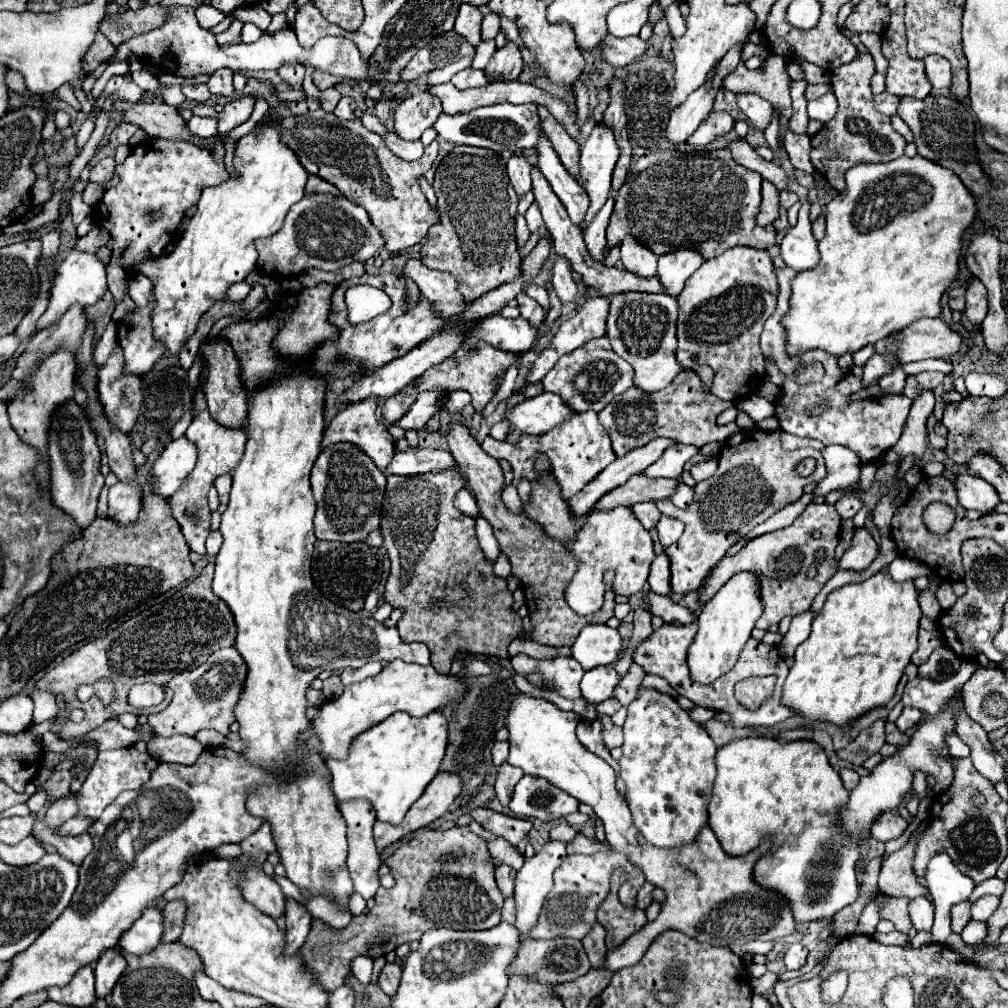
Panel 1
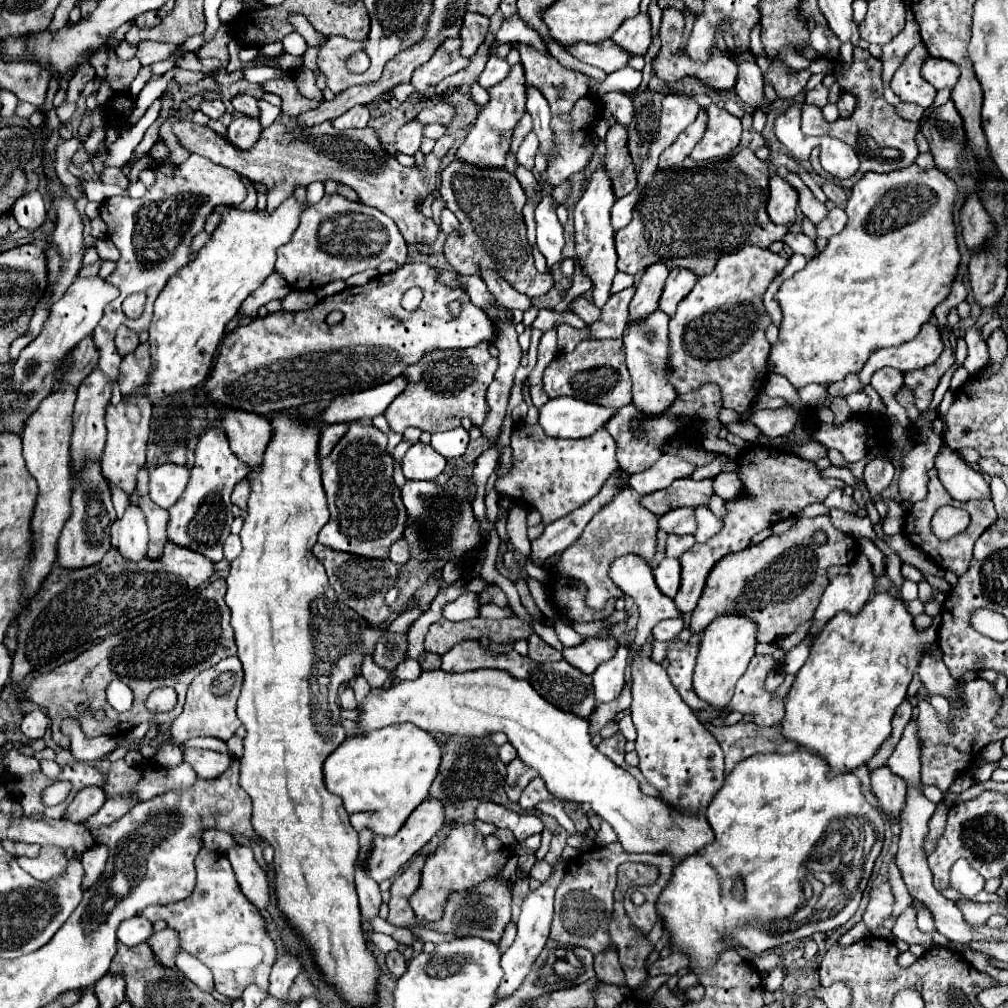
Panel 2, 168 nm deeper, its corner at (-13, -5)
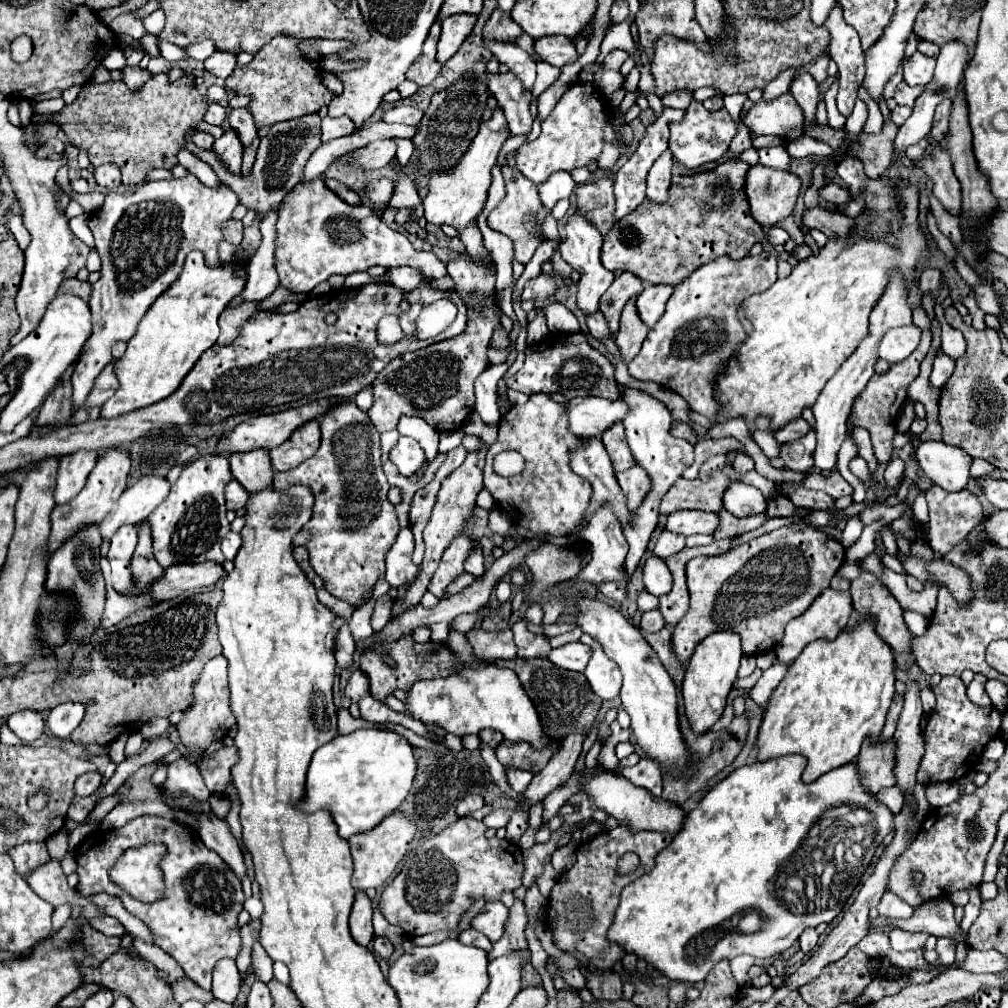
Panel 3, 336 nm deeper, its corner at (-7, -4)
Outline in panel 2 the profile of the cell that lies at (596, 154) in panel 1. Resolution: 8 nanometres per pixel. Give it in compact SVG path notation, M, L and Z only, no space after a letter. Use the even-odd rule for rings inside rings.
M602 165L592 173L592 177L584 189L584 195L574 205L574 211L572 211L574 229L576 229L576 255L580 259L584 273L594 283L594 303L598 307L602 307L608 301L612 279L616 275L616 259L618 257L616 257L616 249L614 249L614 231L610 225L610 209L612 209L614 201L616 201L616 195L612 195L612 181L608 177L606 167Z

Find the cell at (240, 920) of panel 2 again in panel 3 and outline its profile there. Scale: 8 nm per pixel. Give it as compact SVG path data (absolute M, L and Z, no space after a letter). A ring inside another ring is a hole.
M140 816L126 822L122 828L108 832L94 845L93 842L83 842L77 848L76 858L80 894L88 896L96 892L106 892L120 898L124 908L150 928L154 944L170 954L184 968L186 976L202 988L210 990L212 968L220 958L238 956L240 930L236 926L236 920L244 904L240 880L214 850L208 850L202 844L192 828L160 816ZM150 842L166 846L166 856L160 862L166 888L160 900L144 904L130 898L128 892L116 886L108 876L108 870L116 864L122 852L126 852L128 848L140 848Z

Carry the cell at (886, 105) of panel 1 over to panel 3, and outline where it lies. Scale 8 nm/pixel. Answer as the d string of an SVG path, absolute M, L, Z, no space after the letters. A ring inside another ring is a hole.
M896 106L896 108L892 110L892 122L894 122L896 126L902 126L902 124L908 120L910 114L912 114L912 108L908 108L908 106Z

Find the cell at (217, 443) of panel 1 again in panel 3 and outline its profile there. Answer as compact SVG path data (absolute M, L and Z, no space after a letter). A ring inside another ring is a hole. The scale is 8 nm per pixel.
M206 454L192 460L172 484L168 498L148 516L154 556L162 568L172 564L196 564L196 562L224 562L220 542L230 532L226 520L224 486L232 480L228 458Z

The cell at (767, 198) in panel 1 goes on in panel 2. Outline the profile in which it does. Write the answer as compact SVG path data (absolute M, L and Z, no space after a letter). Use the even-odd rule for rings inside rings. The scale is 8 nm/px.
M778 175L770 177L770 199L768 199L768 215L776 225L790 227L796 221L798 193Z

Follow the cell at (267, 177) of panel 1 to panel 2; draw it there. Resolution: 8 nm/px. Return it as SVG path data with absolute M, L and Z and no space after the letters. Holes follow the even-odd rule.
M312 183L306 187L304 201L288 197L272 213L266 209L244 211L240 207L226 207L210 241L198 251L194 261L168 279L154 303L154 317L148 329L152 371L146 391L152 403L158 403L166 395L204 385L212 367L212 355L224 337L226 323L238 313L244 299L274 273L276 249L290 241L304 209L322 197L324 183Z

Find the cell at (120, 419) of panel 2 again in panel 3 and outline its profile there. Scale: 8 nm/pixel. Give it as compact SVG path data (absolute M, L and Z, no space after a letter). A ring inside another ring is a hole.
M110 448L108 452L104 452L104 456L98 458L94 470L88 476L84 490L72 502L56 506L52 510L52 514L50 514L52 530L50 530L50 538L48 538L48 546L46 546L48 556L54 554L66 540L74 538L74 534L78 534L82 528L102 522L102 518L110 512L112 504L118 500L118 496L126 490L128 472L130 472L130 454L128 452L116 452Z

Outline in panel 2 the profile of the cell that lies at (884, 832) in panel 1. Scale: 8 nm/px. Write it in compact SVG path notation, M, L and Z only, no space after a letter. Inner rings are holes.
M888 767L874 769L870 773L872 779L872 791L878 797L884 813L890 817L890 829L898 837L902 827L900 827L900 815L904 811L904 801L906 801L906 785L900 777L896 777Z

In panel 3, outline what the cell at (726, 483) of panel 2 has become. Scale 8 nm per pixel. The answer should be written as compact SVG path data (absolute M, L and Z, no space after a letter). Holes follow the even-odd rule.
M732 482L724 494L724 508L738 518L748 518L766 510L766 498L754 486Z

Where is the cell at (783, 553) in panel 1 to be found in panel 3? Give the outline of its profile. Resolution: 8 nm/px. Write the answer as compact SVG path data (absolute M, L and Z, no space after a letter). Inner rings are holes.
M798 524L776 528L720 556L690 560L686 564L690 610L674 626L672 652L686 666L696 644L718 630L740 634L746 656L772 650L782 640L786 624L810 608L842 564L844 548L834 538Z

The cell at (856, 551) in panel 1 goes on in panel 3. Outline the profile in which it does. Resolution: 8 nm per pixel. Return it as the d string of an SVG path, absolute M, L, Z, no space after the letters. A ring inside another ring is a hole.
M836 590L822 592L822 596L818 596L818 600L814 600L814 604L802 616L790 620L790 624L786 626L784 638L774 648L776 660L782 664L792 664L800 656L800 652L806 644L810 644L814 640L834 640L846 628L850 612L852 612L850 592L836 592Z

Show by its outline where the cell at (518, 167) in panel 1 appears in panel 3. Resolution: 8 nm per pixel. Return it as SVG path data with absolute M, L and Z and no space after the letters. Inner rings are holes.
M488 74L488 88L498 100L508 128L514 136L528 134L532 128L532 114L530 114L530 90L522 88L522 82L512 74Z

